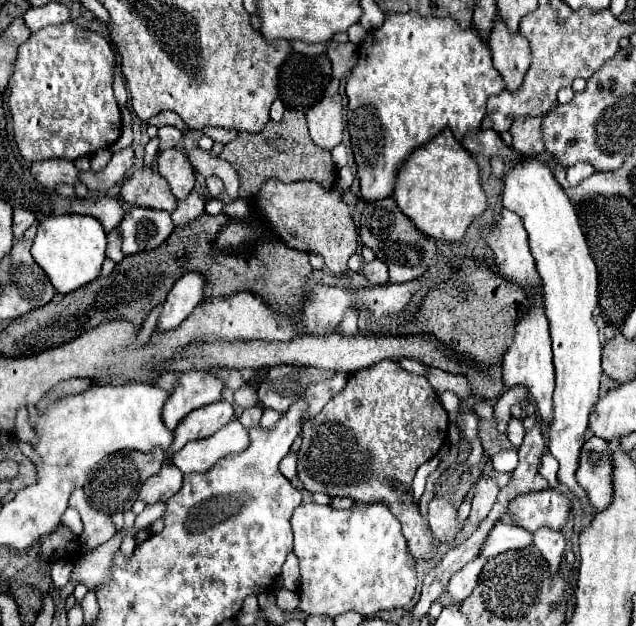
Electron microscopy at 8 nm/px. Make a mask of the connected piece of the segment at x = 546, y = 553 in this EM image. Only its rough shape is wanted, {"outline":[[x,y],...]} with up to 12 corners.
{"outline":[[550,528],[534,532],[534,546],[552,576],[564,558],[564,536]]}

